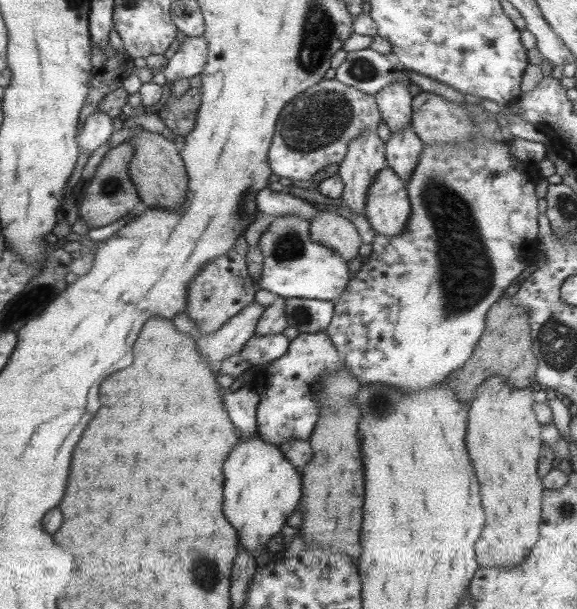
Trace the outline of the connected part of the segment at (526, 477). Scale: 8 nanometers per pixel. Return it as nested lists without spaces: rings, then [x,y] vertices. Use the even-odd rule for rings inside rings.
[[[489,376],[477,385],[468,406],[465,446],[473,470],[479,480],[481,506],[485,512],[483,528],[479,532],[473,551],[475,561],[481,568],[509,569],[519,565],[529,548],[537,542],[538,524],[541,516],[541,492],[545,490],[542,478],[537,475],[537,463],[541,452],[541,425],[533,414],[533,389],[536,384],[525,388],[511,388],[499,376]]]

